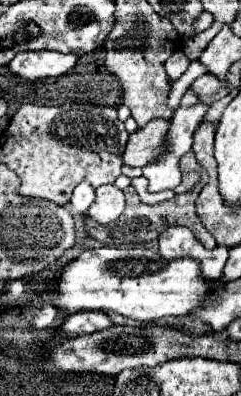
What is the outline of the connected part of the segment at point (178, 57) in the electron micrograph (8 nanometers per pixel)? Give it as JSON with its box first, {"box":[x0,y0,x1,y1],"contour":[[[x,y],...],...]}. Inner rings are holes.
{"box":[165,48,189,82],"contour":[[[177,48],[177,52],[173,52],[165,64],[165,70],[167,70],[167,76],[175,82],[189,66],[189,58],[185,56],[185,52],[181,48]]]}

